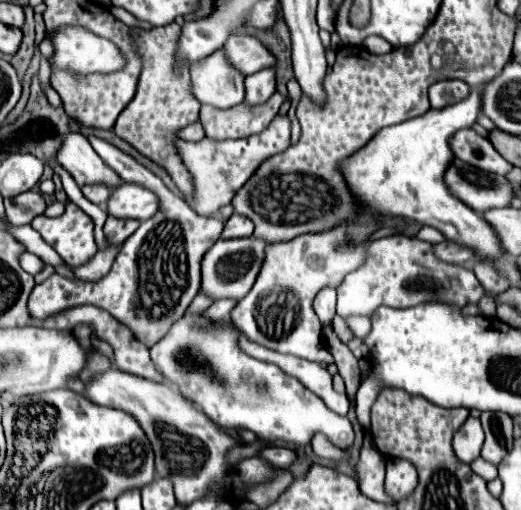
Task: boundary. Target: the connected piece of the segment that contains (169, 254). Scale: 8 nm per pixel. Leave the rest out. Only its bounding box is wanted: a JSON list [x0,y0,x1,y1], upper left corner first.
[28,135,224,347]

